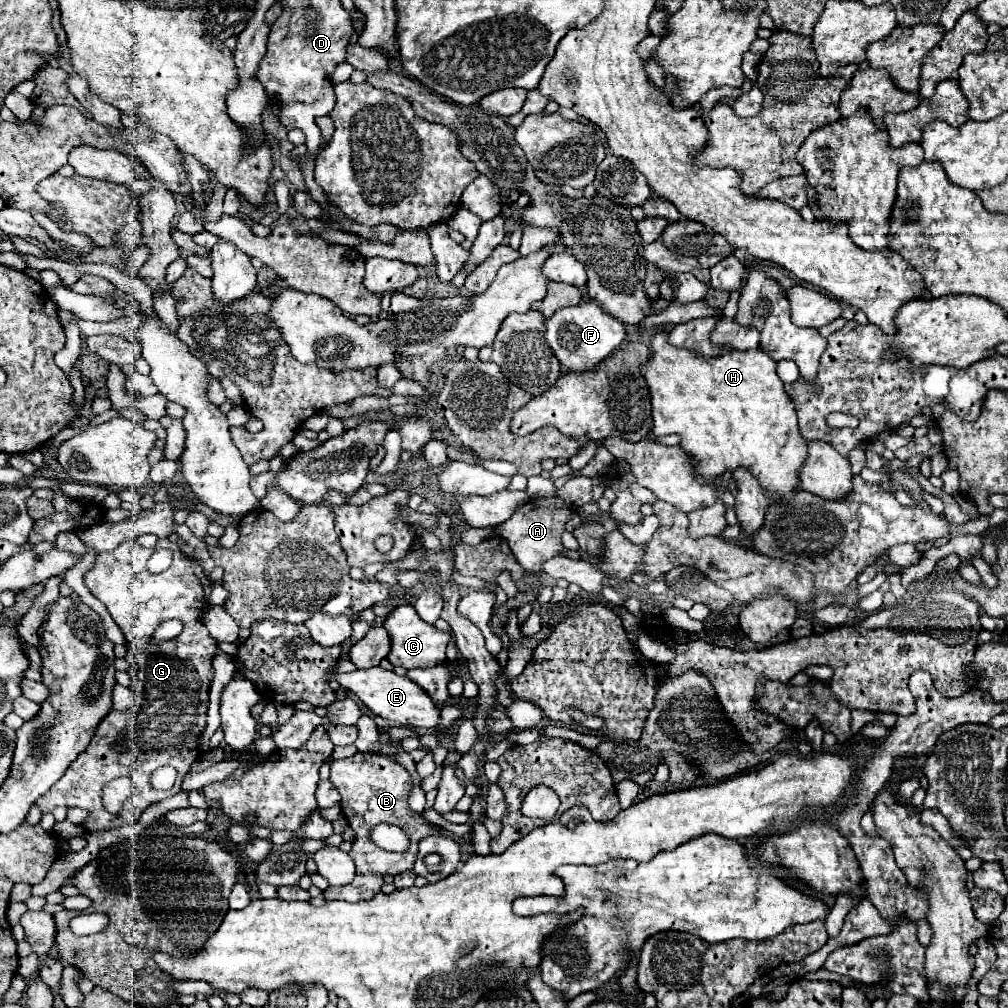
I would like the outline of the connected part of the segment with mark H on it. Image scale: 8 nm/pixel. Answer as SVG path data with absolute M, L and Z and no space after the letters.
M656 333L652 337L652 355L648 359L648 363L642 367L642 375L646 377L648 381L648 387L650 387L650 395L652 395L652 419L654 419L654 429L652 433L656 437L660 435L680 435L680 447L682 451L692 459L692 469L694 469L694 477L698 481L702 481L704 485L708 483L714 483L720 475L724 475L726 471L736 471L738 467L746 467L748 471L752 471L752 475L758 479L760 487L766 491L766 495L772 499L772 501L786 501L790 497L794 497L798 485L800 485L800 479L798 479L798 473L800 473L800 467L804 465L802 461L806 461L806 439L800 435L800 429L798 429L798 419L796 419L796 407L792 403L792 399L786 395L784 391L784 383L778 379L776 375L776 361L768 357L768 353L762 353L760 349L754 349L754 351L730 351L722 357L714 357L714 359L704 359L704 357L698 357L690 351L684 351L684 349L678 349L678 347L672 347L668 343L668 333Z

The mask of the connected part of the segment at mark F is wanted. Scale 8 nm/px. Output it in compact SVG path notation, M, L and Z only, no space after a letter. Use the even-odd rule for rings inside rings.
M594 301L560 309L554 317L546 319L546 341L554 349L560 365L570 371L586 371L596 367L624 341L624 337L626 327Z

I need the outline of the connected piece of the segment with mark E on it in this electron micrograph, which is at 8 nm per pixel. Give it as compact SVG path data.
M370 667L370 669L356 669L352 673L338 673L336 681L344 689L352 691L374 715L378 715L382 719L388 719L394 725L428 729L428 727L436 727L440 723L438 707L408 677L398 677L396 673L386 671L382 667Z

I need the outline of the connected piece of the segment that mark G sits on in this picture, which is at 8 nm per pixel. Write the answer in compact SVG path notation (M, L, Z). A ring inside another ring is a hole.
M168 537L158 539L156 547L166 547L174 553L174 561L164 573L154 575L148 571L146 561L152 555L152 549L144 549L136 545L136 541L126 541L114 551L104 553L106 557L98 555L92 569L84 575L84 585L104 603L127 641L126 661L130 663L128 673L132 677L130 689L134 693L134 707L124 711L124 715L120 711L110 711L98 725L86 751L82 751L72 763L70 773L52 785L36 805L44 813L58 805L86 809L90 813L84 821L88 831L112 829L138 821L146 807L180 791L184 775L200 757L200 735L206 727L208 689L212 683L212 655L218 649L218 643L202 625L202 613L208 607L212 583L204 577L200 563L182 555L180 547L170 543ZM168 619L180 619L184 623L182 633L174 639L152 645L150 639L156 627ZM176 741L184 741L184 751L176 749ZM134 763L140 763L140 767L134 769ZM146 763L150 763L150 769L172 765L178 771L174 787L168 791L152 789ZM134 773L138 773L138 783L134 783L132 795L120 809L118 817L110 815L102 805L102 787L112 777L132 777Z

